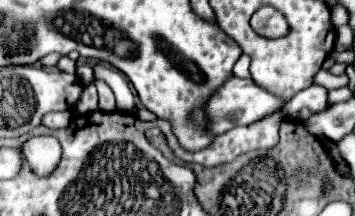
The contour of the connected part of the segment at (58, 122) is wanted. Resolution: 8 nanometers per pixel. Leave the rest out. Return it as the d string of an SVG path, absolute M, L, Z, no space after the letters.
M51 112L51 114L45 114L41 122L47 128L65 128L71 122L71 118L73 118L71 112Z

